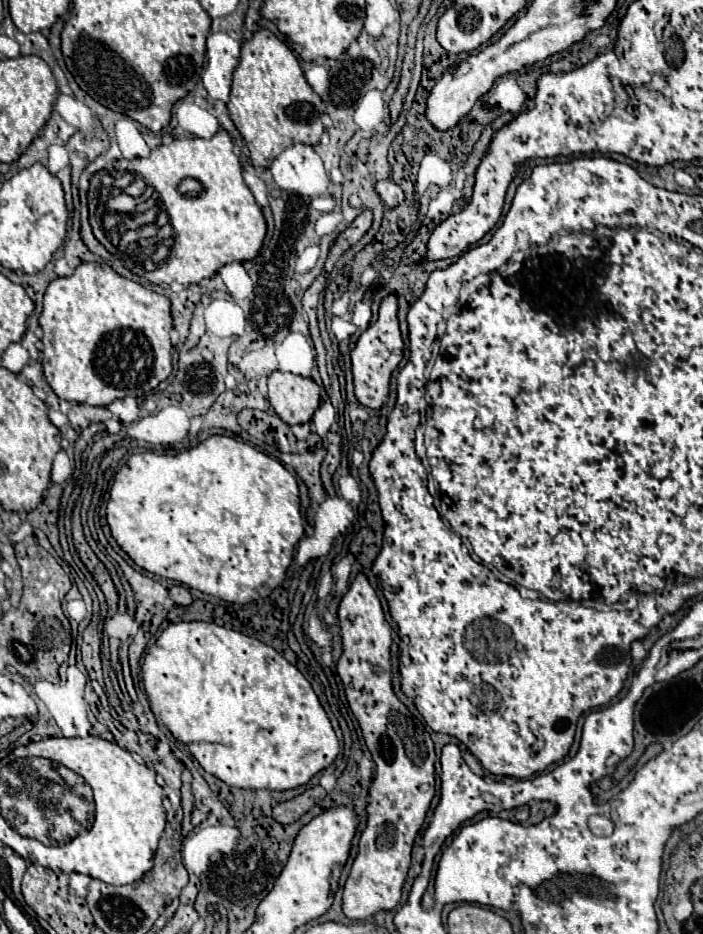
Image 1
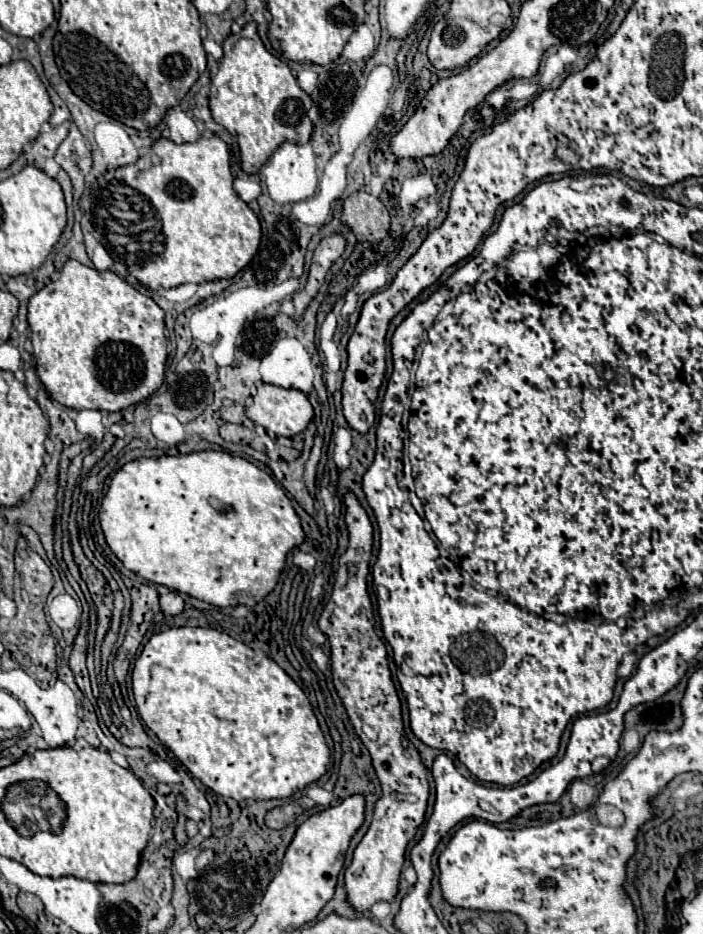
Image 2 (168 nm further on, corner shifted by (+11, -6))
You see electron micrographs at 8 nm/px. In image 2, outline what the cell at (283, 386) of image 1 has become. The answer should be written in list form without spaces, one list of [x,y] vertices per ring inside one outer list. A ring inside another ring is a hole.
[[[259,384],[257,394],[245,408],[245,416],[277,436],[301,434],[313,418],[313,406],[299,390],[285,390],[273,384]]]

